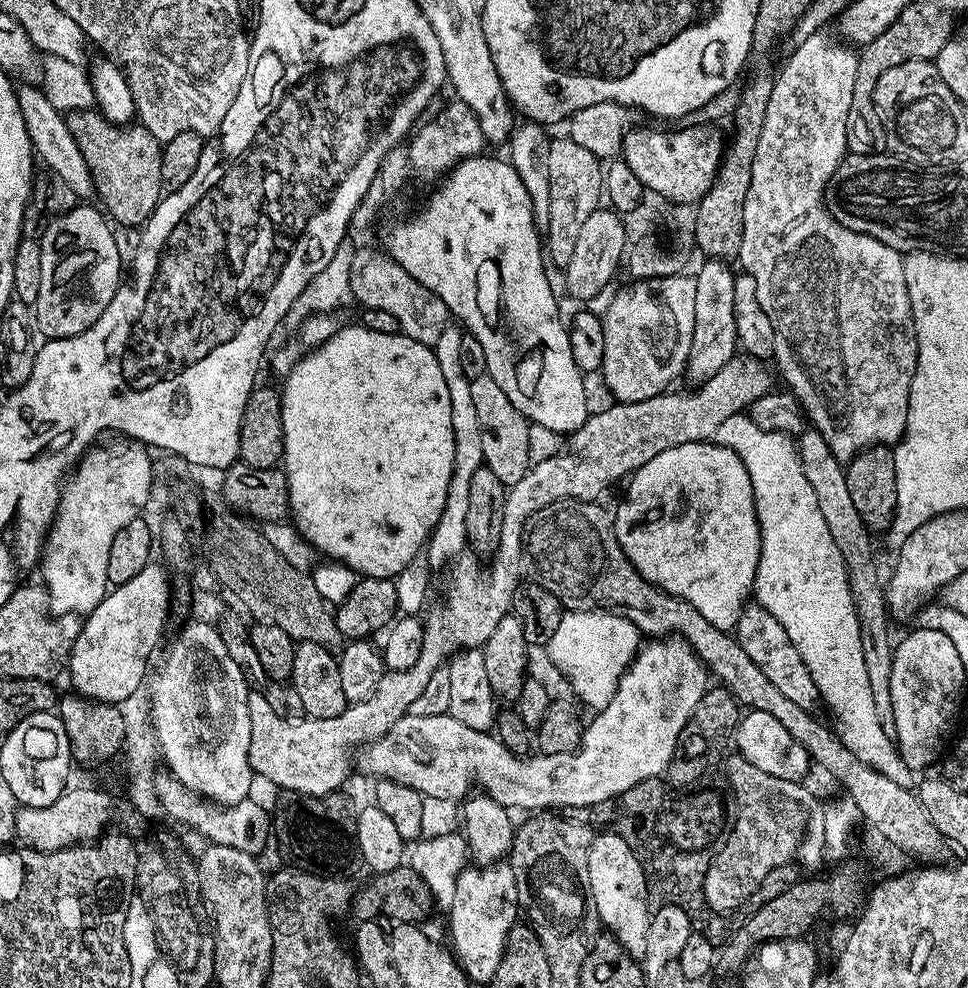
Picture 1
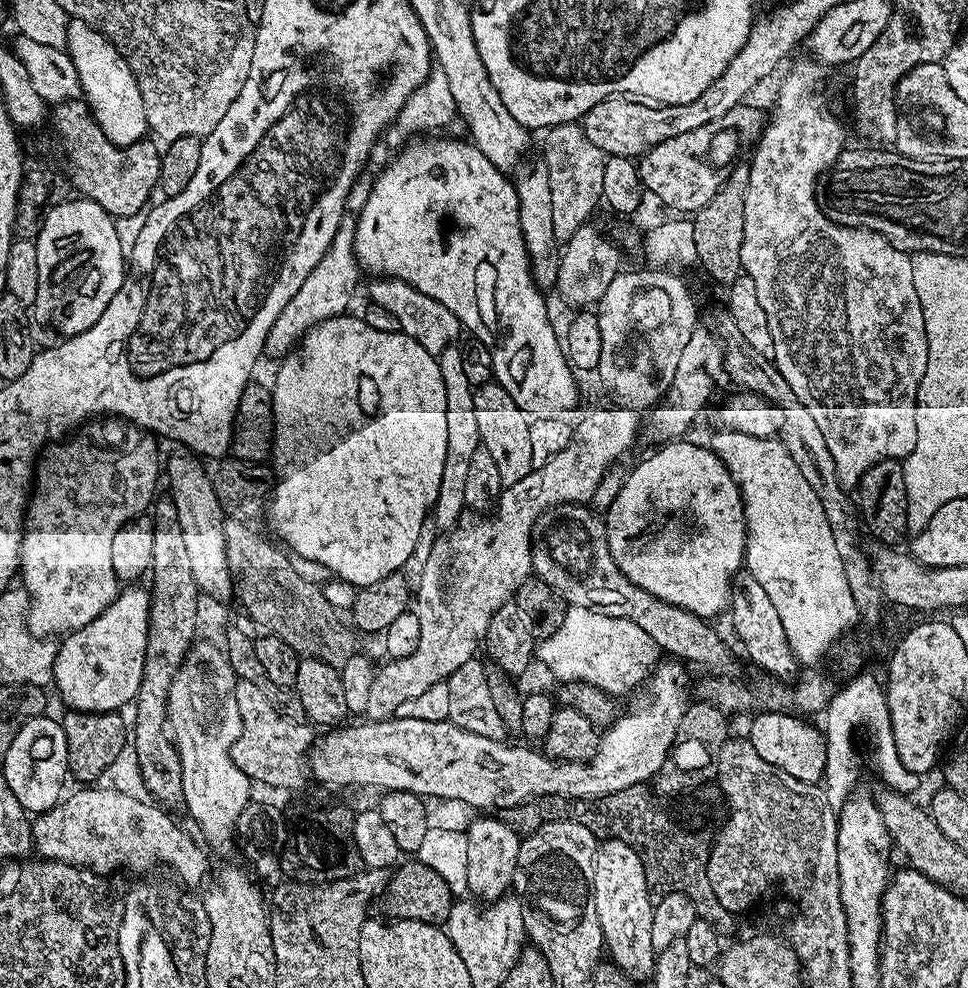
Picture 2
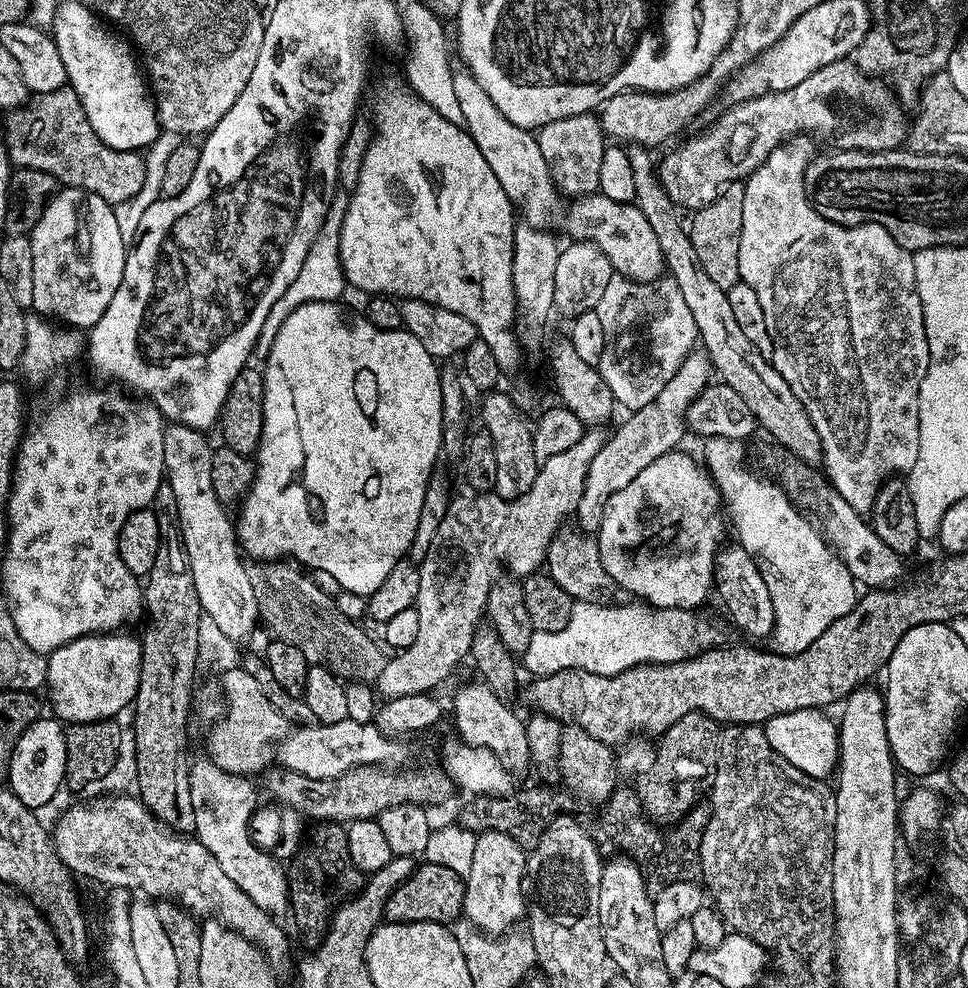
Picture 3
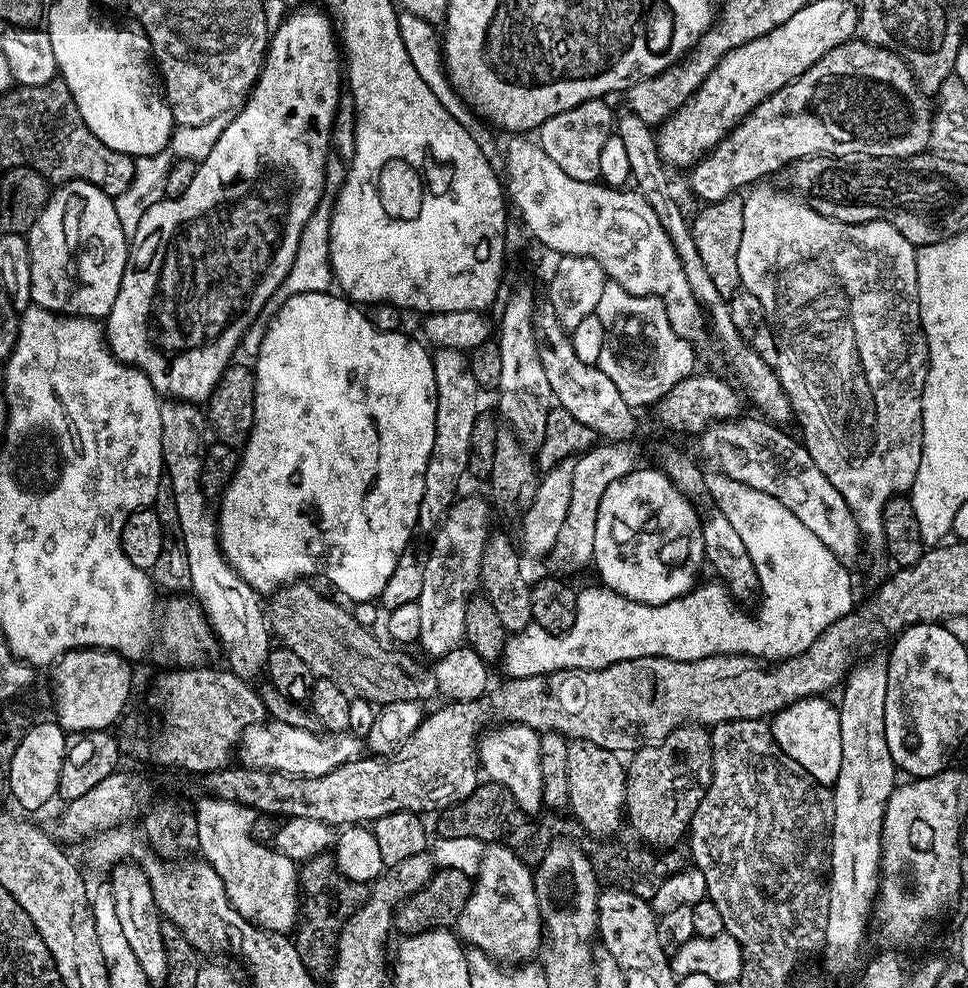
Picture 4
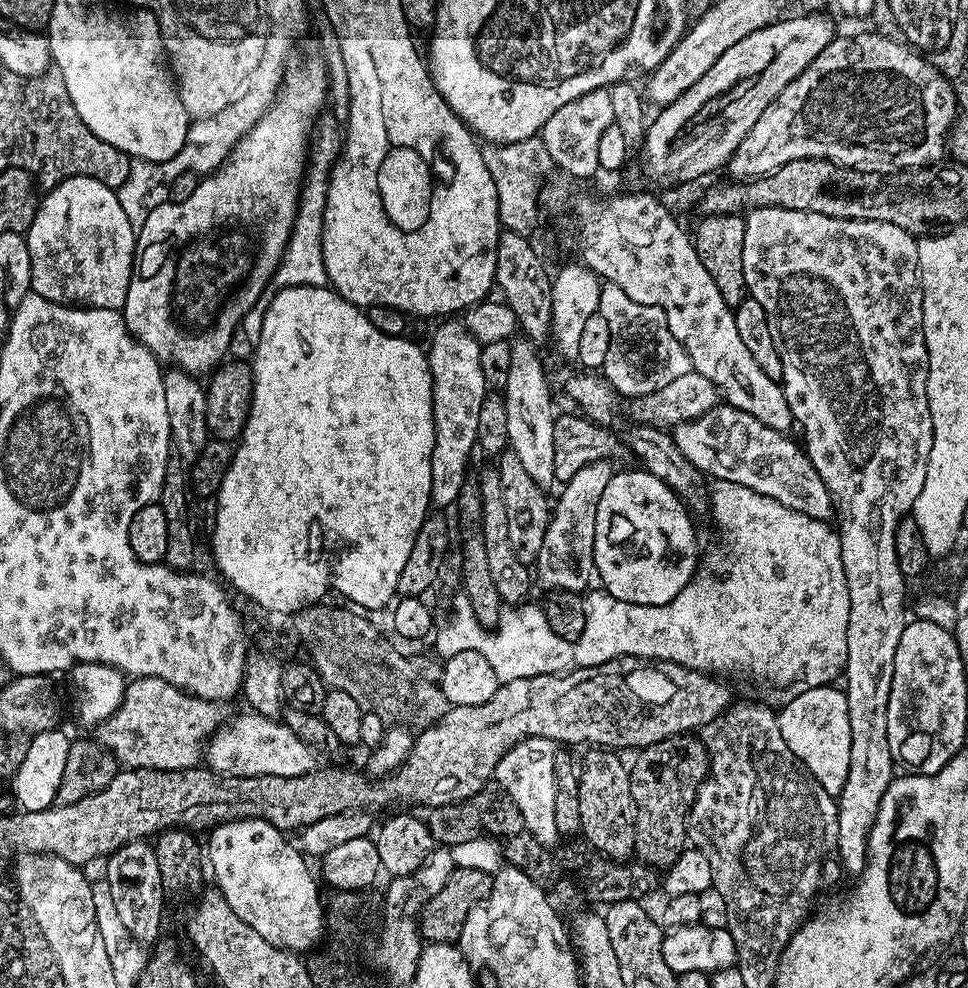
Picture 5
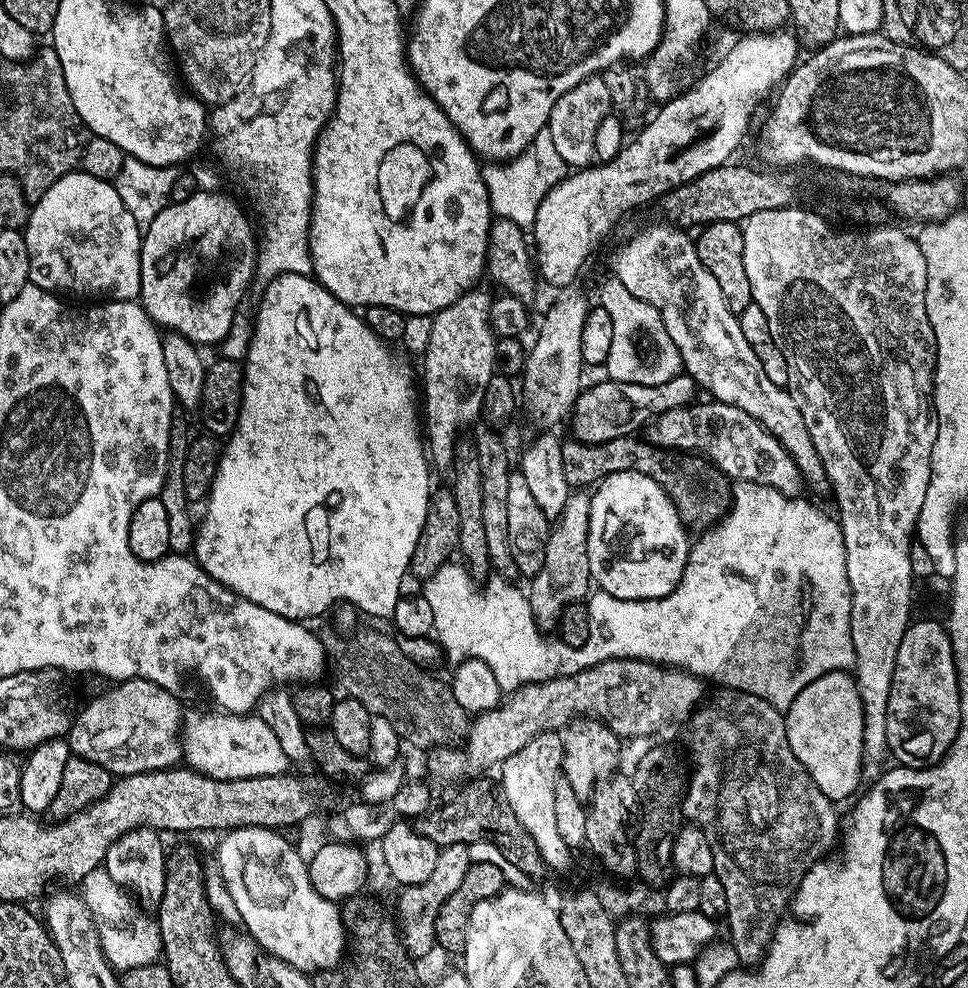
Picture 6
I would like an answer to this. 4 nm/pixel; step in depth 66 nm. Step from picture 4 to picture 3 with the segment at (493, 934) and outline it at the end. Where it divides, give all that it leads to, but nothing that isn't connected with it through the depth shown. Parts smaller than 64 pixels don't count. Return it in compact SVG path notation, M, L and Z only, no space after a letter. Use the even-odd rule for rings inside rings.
M501 832L479 833L474 842L470 874L464 882L463 919L481 932L503 934L525 919L524 899L525 845L514 842L510 834Z

